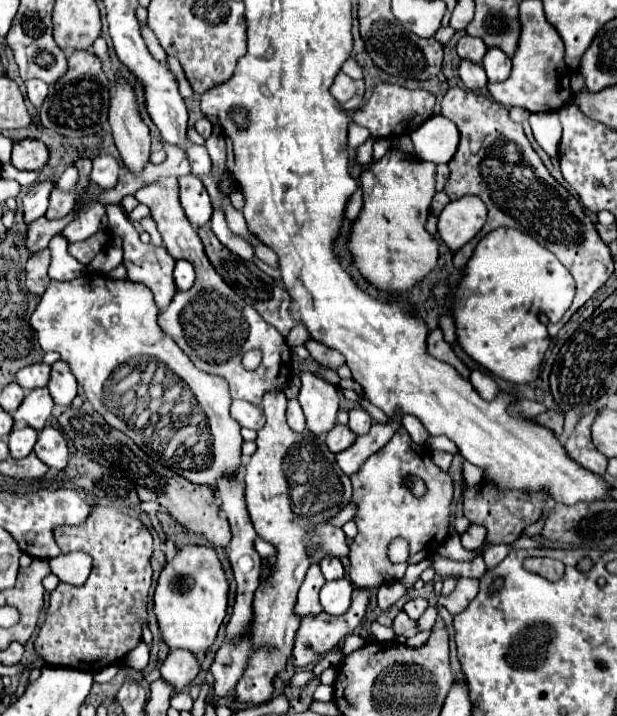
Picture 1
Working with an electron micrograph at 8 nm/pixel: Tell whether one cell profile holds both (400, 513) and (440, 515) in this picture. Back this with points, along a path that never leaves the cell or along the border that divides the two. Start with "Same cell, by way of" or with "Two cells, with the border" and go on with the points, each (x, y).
Same cell, by way of (441, 512)

